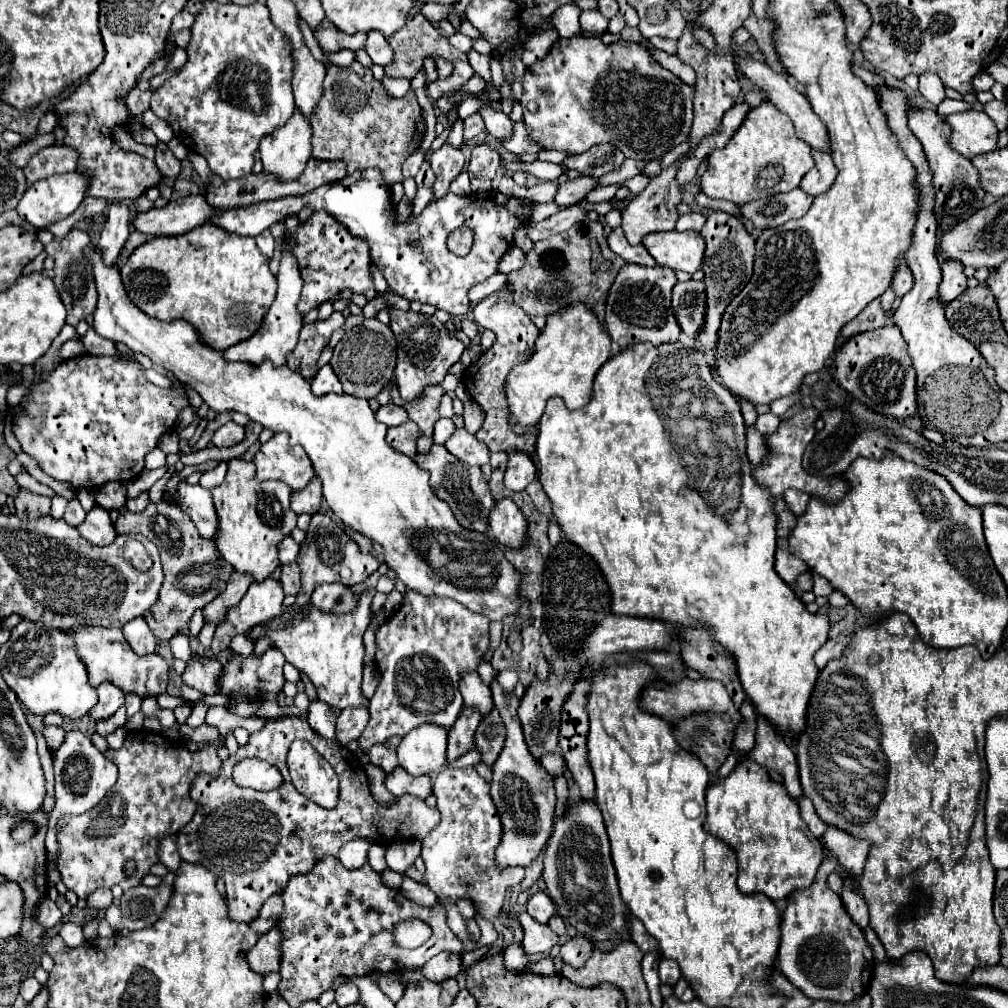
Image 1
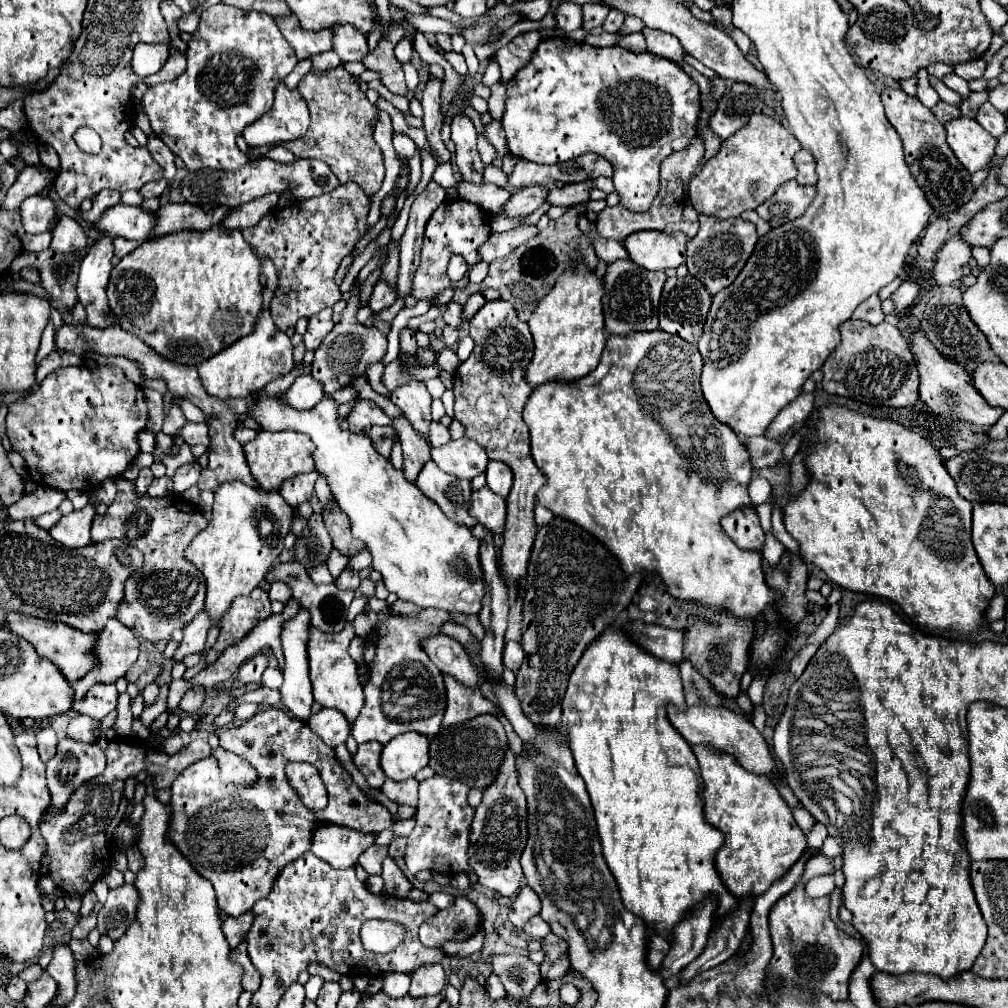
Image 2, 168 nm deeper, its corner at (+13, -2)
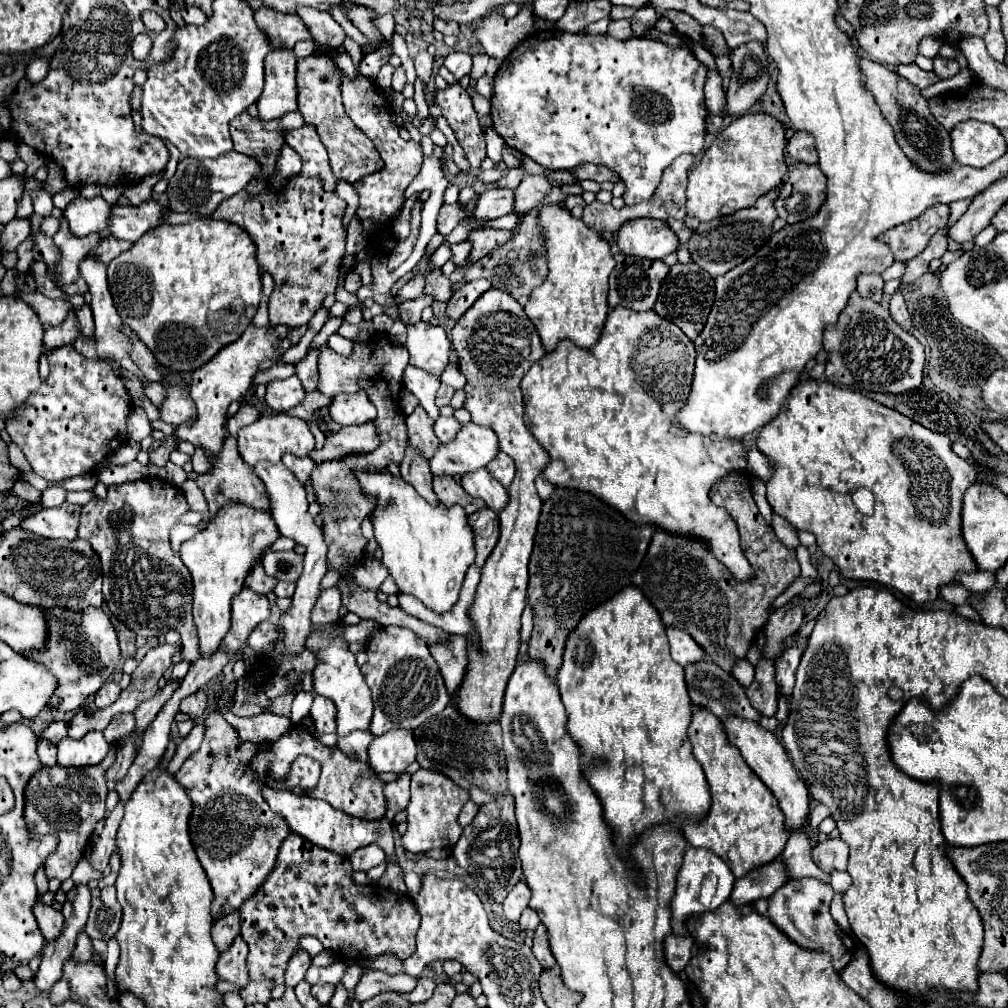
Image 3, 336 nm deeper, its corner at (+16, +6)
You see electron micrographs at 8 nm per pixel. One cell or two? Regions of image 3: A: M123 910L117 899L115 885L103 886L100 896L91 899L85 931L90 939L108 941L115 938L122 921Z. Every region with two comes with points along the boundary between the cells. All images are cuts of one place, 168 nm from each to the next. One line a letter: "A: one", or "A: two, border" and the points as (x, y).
A: one

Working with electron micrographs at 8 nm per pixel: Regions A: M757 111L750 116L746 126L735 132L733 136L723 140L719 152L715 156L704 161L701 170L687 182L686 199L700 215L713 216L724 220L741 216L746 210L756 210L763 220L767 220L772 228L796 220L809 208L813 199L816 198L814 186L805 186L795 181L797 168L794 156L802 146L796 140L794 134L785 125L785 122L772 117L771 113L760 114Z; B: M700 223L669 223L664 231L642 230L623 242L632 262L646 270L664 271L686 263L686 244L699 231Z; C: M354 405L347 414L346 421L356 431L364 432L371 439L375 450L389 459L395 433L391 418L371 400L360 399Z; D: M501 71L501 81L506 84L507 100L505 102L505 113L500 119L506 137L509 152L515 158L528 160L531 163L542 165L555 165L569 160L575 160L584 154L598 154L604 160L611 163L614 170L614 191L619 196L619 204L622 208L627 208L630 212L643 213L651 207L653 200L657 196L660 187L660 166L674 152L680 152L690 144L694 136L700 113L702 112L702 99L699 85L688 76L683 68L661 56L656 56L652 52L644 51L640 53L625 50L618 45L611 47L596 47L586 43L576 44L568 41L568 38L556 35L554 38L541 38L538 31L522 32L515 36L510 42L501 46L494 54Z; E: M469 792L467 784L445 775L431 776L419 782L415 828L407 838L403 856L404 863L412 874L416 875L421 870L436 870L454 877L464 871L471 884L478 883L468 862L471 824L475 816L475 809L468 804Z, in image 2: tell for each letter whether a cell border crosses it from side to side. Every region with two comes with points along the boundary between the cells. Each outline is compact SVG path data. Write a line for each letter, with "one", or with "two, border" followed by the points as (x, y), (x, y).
A: two, border (794, 179), (784, 182), (756, 209)
B: two, border (664, 231), (678, 230), (688, 239)
C: two, border (391, 425), (370, 424), (362, 431)
D: two, border (541, 38), (531, 57), (507, 81), (507, 84)
E: one

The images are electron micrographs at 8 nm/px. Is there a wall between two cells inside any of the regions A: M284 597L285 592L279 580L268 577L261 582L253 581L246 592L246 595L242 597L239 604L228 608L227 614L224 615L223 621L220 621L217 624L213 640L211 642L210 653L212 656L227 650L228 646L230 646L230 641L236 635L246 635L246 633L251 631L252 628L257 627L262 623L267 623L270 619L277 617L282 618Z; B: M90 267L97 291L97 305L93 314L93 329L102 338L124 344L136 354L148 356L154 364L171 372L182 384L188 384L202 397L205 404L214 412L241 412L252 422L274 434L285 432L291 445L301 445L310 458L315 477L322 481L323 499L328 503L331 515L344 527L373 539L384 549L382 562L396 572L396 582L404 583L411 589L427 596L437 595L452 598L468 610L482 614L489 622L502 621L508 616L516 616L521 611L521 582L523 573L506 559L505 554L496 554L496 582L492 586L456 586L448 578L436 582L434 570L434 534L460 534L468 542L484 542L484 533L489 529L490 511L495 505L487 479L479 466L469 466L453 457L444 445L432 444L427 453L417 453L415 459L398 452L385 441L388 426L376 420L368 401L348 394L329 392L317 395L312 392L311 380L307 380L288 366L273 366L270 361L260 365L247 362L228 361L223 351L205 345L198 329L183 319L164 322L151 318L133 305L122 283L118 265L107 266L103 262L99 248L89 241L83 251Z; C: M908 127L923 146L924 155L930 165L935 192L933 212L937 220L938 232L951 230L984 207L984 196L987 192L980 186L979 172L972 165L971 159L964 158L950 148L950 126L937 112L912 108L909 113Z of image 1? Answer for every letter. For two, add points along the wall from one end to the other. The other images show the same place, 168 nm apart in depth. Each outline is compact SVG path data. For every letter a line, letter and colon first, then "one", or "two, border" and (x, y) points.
A: one
B: two, border (415, 459), (429, 473), (431, 490), (447, 504), (455, 520), (466, 529), (483, 533)
C: one

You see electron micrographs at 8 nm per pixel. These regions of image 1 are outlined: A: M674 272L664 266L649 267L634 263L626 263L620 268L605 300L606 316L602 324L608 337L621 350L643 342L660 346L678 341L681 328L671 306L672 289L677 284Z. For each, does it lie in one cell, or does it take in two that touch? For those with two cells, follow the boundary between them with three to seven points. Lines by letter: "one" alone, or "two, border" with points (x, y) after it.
A: one

